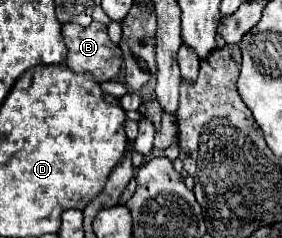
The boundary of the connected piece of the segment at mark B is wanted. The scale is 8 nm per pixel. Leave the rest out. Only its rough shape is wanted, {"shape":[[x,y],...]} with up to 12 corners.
{"shape":[[62,25],[66,65],[100,83],[118,75],[122,51],[106,25]]}

